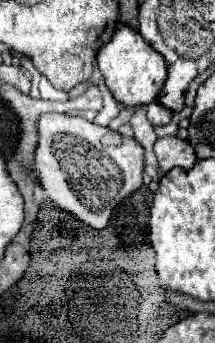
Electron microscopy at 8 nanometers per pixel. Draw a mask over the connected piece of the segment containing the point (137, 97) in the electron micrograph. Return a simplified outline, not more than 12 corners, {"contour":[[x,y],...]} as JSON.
{"contour":[[117,25],[97,65],[117,103],[153,103],[165,59]]}

